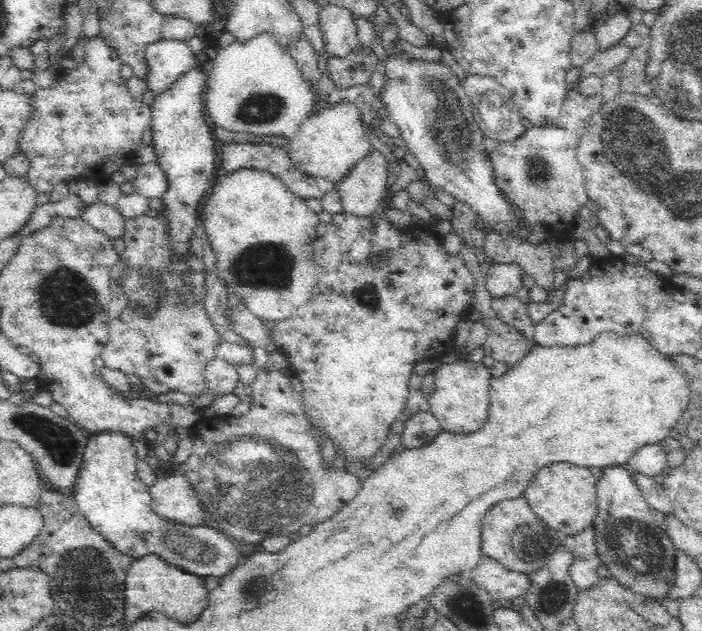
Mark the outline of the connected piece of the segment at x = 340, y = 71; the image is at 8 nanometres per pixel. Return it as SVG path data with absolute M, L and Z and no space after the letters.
M358 46L344 58L327 60L330 77L338 87L367 85L371 75L380 68L380 60L371 46Z

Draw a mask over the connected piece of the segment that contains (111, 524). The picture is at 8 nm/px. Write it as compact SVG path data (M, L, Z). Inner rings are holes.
M121 432L88 435L84 460L70 493L85 520L104 542L134 560L156 555L166 564L188 574L203 578L226 576L238 566L237 541L228 539L215 525L178 523L152 510L150 487L136 473L137 456L133 439Z

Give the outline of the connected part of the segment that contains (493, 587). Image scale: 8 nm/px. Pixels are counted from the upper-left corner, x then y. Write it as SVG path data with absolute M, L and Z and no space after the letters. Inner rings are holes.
M482 555L471 573L472 579L488 591L492 600L522 597L530 588L529 574L510 570L492 557Z

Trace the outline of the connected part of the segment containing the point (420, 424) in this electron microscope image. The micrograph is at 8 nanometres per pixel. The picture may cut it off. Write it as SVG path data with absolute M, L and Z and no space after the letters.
M432 411L415 413L405 421L401 438L401 447L406 449L424 448L442 433L440 421Z

